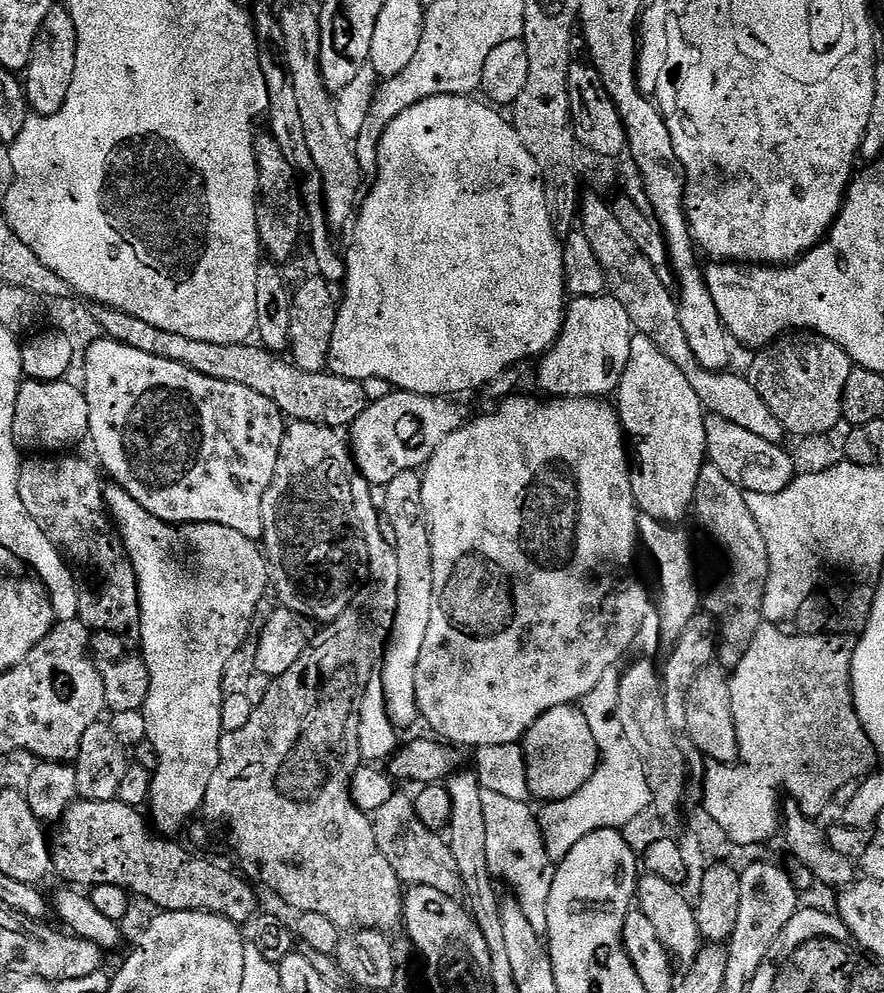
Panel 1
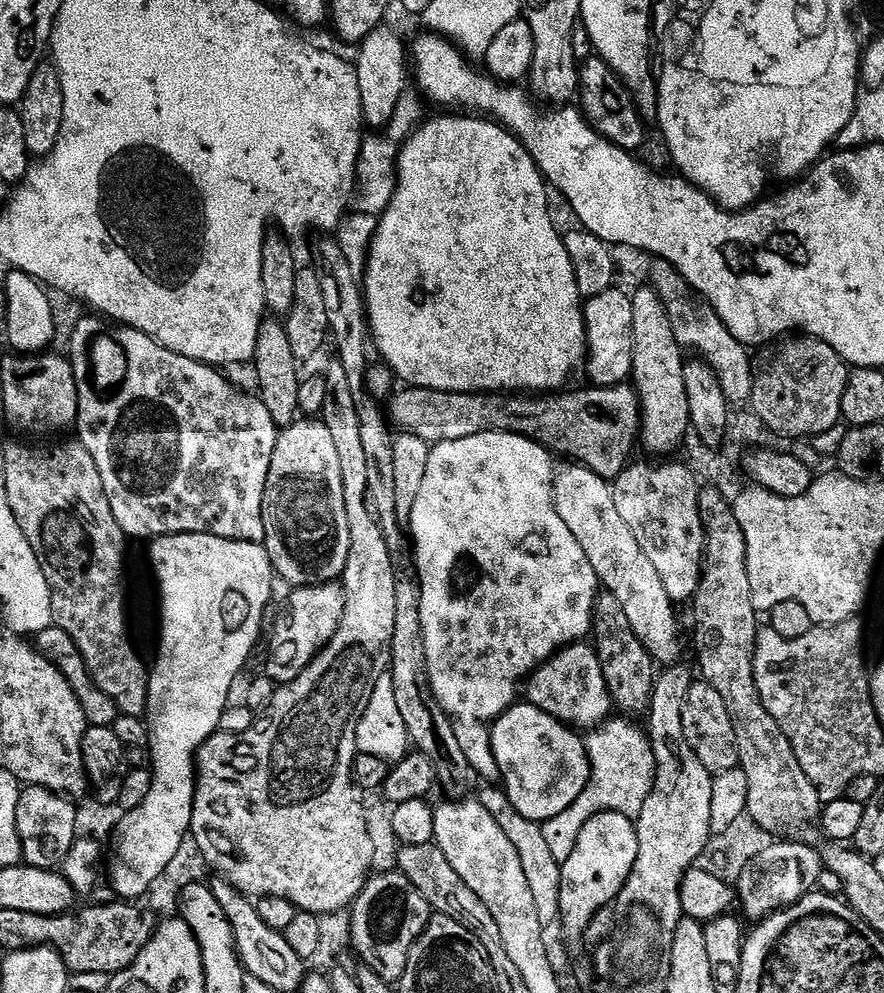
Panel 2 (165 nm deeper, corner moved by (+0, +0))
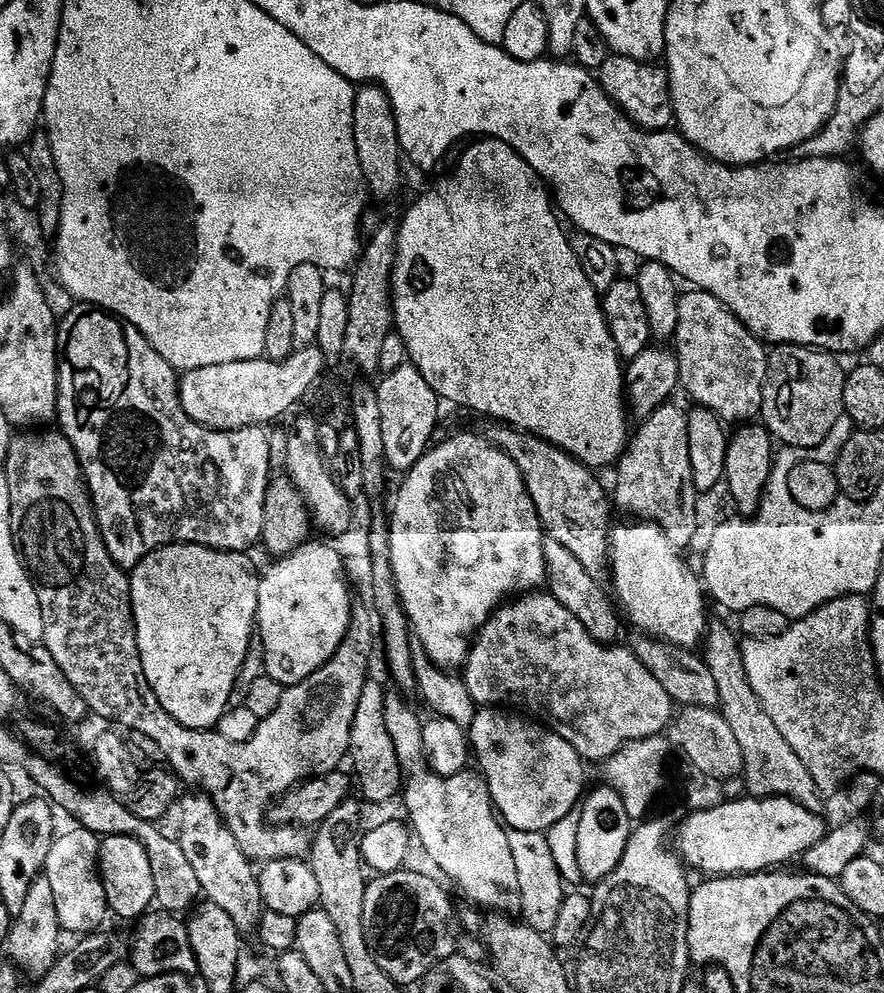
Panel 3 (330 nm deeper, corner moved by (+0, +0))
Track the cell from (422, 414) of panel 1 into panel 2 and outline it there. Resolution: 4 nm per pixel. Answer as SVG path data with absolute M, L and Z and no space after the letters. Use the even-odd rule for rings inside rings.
M625 382L622 384L615 384L609 388L597 388L595 386L587 386L581 392L568 392L569 390L561 391L559 394L540 394L533 398L528 394L493 394L491 392L439 392L438 390L430 390L429 388L413 388L411 386L405 387L405 392L397 391L391 397L390 405L392 404L392 412L390 408L390 420L393 425L395 423L400 427L401 433L409 436L417 436L425 440L429 446L433 444L441 444L442 442L454 442L458 438L474 438L474 434L518 434L533 440L542 445L543 448L548 449L549 452L555 454L557 457L569 456L569 461L575 462L577 465L590 469L594 474L598 474L606 481L617 480L624 469L628 467L630 461L633 459L632 451L638 448L638 441L640 440L640 395L635 390L631 383Z

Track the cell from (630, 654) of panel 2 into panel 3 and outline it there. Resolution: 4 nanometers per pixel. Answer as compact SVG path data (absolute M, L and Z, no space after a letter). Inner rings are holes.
M551 538L545 539L544 558L546 588L550 595L558 602L562 602L562 606L566 606L566 610L570 610L570 614L574 614L578 622L582 622L582 626L586 626L586 634L590 634L590 638L594 638L600 644L615 645L619 641L616 639L620 636L621 617L618 615L613 597L600 589L601 581L589 574L586 566L582 566L582 562L578 562L578 558L574 558L574 554L570 554L566 546L562 546L562 542Z

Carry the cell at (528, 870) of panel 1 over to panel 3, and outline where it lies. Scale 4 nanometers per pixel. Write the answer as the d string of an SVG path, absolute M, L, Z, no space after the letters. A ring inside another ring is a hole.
M511 830L508 837L510 838L510 854L514 854L514 867L518 870L519 915L523 923L534 931L551 933L552 927L558 922L558 910L566 907L566 901L564 901L566 881L554 862L554 853L550 850L548 837L543 832L527 832L526 830Z

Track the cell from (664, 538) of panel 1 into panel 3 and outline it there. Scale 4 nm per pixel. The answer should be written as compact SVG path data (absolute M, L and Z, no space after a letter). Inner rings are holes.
M676 402L662 405L650 418L646 418L639 425L640 428L631 433L628 446L624 450L615 465L616 472L616 496L614 492L614 504L624 512L633 512L633 517L641 521L657 524L662 534L681 550L687 549L694 537L697 528L697 515L695 504L698 497L694 486L694 474L690 466L690 430L688 429L688 412L680 409Z

